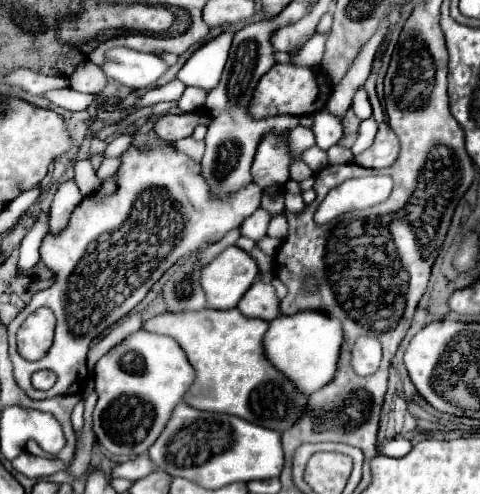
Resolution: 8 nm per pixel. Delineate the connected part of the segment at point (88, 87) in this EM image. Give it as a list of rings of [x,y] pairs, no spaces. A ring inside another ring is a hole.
[[[86,62],[76,68],[76,72],[70,76],[70,88],[78,92],[96,94],[108,84],[108,76],[92,62]]]

